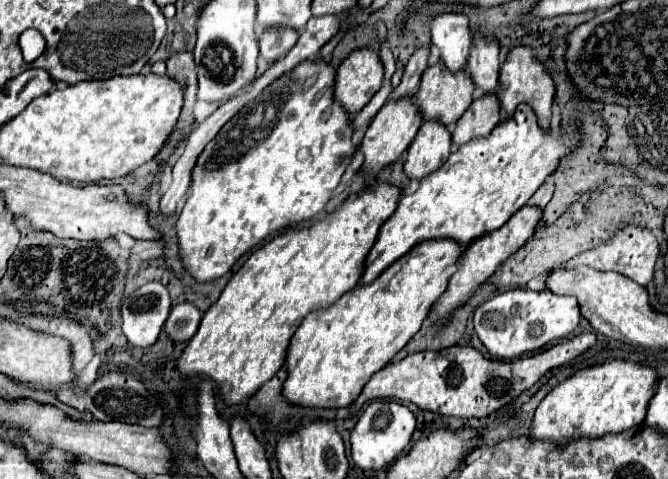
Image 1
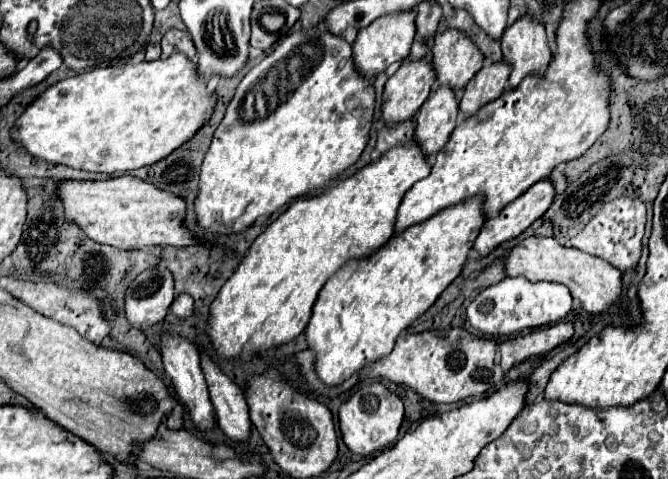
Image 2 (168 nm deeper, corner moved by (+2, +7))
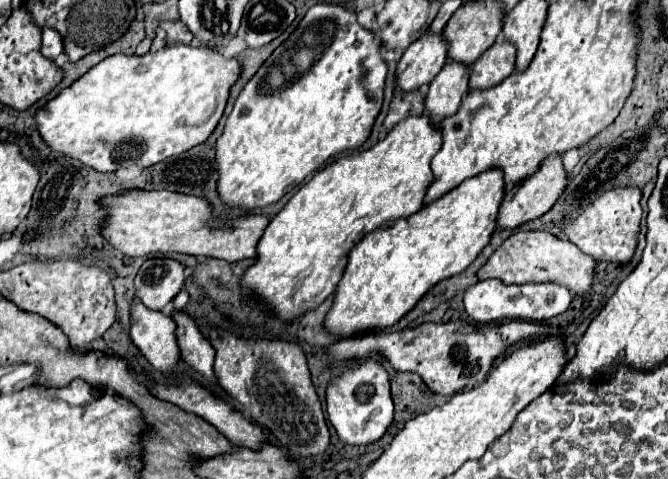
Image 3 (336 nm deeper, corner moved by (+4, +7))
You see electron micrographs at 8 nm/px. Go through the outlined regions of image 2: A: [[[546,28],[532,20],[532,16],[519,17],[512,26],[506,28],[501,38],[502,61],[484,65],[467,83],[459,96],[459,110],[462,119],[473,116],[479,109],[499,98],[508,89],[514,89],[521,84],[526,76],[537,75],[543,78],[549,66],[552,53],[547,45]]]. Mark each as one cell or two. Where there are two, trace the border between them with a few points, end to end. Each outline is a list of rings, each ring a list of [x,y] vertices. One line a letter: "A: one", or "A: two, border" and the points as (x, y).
A: two, border (501, 61), (510, 69), (507, 78), (508, 88)

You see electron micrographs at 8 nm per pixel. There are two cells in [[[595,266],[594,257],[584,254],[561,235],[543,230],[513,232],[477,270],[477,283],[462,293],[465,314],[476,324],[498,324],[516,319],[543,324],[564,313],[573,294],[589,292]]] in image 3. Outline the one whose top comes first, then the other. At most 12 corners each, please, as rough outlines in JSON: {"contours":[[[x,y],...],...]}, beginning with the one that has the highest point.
{"contours":[[[513,232],[478,281],[592,287],[596,259],[561,235]],[[477,281],[462,293],[476,324],[543,324],[572,291],[556,282]]]}

